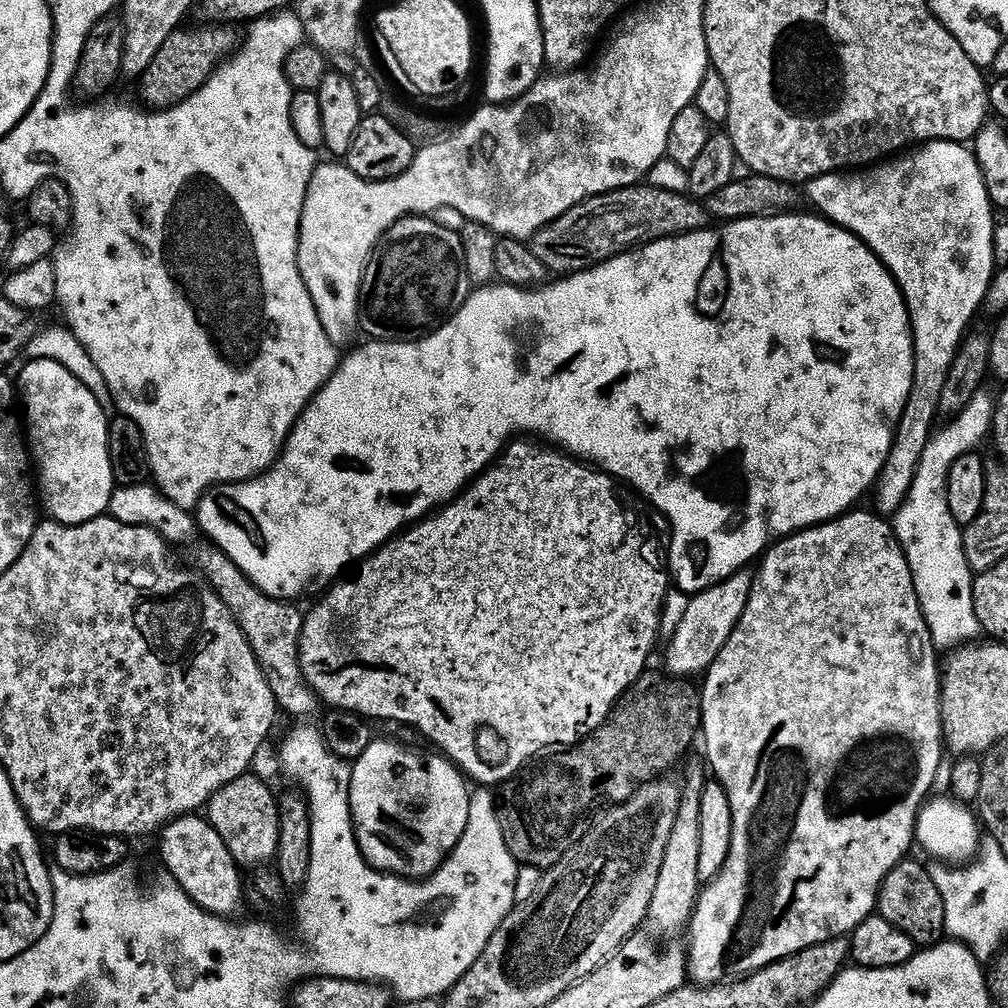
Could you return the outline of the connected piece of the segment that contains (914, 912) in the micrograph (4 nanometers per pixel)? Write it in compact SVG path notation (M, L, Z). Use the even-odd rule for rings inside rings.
M905 858L901 864L894 866L880 887L880 896L876 899L878 915L886 918L890 926L898 926L902 934L912 939L913 945L931 946L940 943L945 935L946 906L942 902L942 894L938 886L934 886L934 878L927 867L915 864L912 858Z

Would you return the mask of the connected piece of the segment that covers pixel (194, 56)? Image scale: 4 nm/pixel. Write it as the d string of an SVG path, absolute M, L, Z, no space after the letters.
M206 22L206 36L194 34L190 38L190 36L183 36L177 30L174 31L174 38L166 38L166 42L160 47L158 54L154 54L154 62L150 62L144 75L139 77L140 96L144 99L145 104L143 107L148 110L163 110L183 104L184 101L190 99L228 58L224 52L226 36L222 38L220 34L230 36L232 28L231 23L222 22L222 30L216 30L216 22Z

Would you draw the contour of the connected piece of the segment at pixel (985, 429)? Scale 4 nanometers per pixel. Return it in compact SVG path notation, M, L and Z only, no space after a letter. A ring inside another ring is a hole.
M976 391L968 403L949 419L952 421L945 428L937 427L933 431L928 445L922 450L910 490L894 517L896 537L906 554L906 562L910 562L920 608L928 608L924 620L932 632L944 632L944 640L952 640L952 636L969 636L972 639L972 632L982 632L974 610L974 573L966 562L964 533L954 514L950 514L948 475L950 466L954 466L958 458L968 452L976 452L979 444L989 439L994 400L985 392ZM944 624L952 624L952 628L944 628Z

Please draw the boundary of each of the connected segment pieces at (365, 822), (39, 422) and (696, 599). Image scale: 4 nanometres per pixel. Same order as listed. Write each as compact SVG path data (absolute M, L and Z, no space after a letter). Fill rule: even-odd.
M373 739L372 745L351 765L350 806L361 854L373 868L405 878L432 875L456 849L470 818L469 781L465 773L443 754L427 756L392 740Z
M28 360L25 365L20 372L20 384L18 380L18 396L20 392L20 400L24 403L22 420L26 425L26 443L38 477L38 496L43 511L45 508L52 515L49 517L58 524L85 524L96 520L107 513L110 498L118 487L110 466L109 413L98 406L98 398L94 398L94 394L90 394L90 390L82 386L82 382L78 382L70 370L66 370L66 366L49 360Z
M745 570L734 573L720 584L708 588L704 592L695 593L688 601L688 609L678 630L667 641L668 668L667 671L676 678L692 678L688 676L703 677L708 667L718 658L722 646L734 634L738 622L748 605L752 593L754 576L751 571Z

